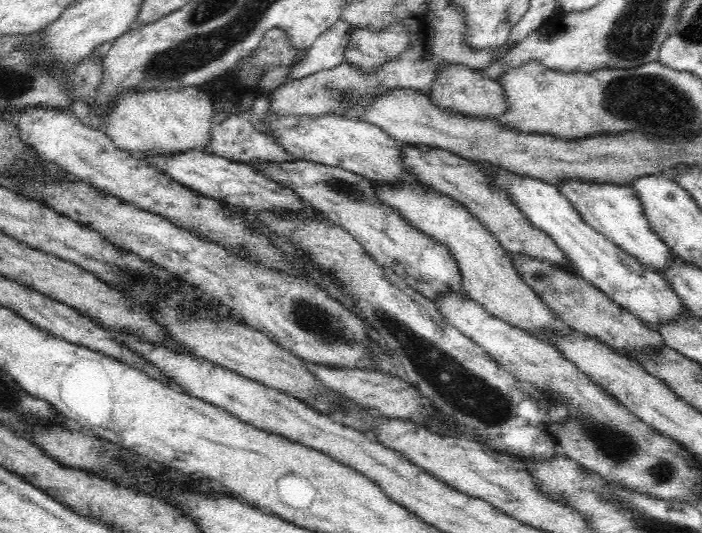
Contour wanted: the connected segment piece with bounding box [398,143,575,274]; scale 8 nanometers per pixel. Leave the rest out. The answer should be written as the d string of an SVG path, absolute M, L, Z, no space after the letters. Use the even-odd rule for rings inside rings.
M408 143L400 146L400 156L398 157L402 161L406 176L411 176L416 182L425 184L430 189L462 203L468 212L499 240L502 249L508 254L519 252L526 256L541 258L575 274L574 267L568 263L568 259L564 257L564 253L557 248L557 245L553 244L553 240L536 227L532 227L524 219L524 215L518 211L518 207L506 197L506 193L500 193L490 185L490 179L480 169L480 163L460 158L444 149Z

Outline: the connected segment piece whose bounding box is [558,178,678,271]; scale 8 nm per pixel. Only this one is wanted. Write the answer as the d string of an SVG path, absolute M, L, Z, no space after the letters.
M572 178L572 180L560 180L558 190L580 213L585 223L588 223L596 232L603 234L612 244L639 260L643 266L654 271L662 270L678 259L666 249L648 225L648 220L640 207L640 199L632 191L632 187Z

